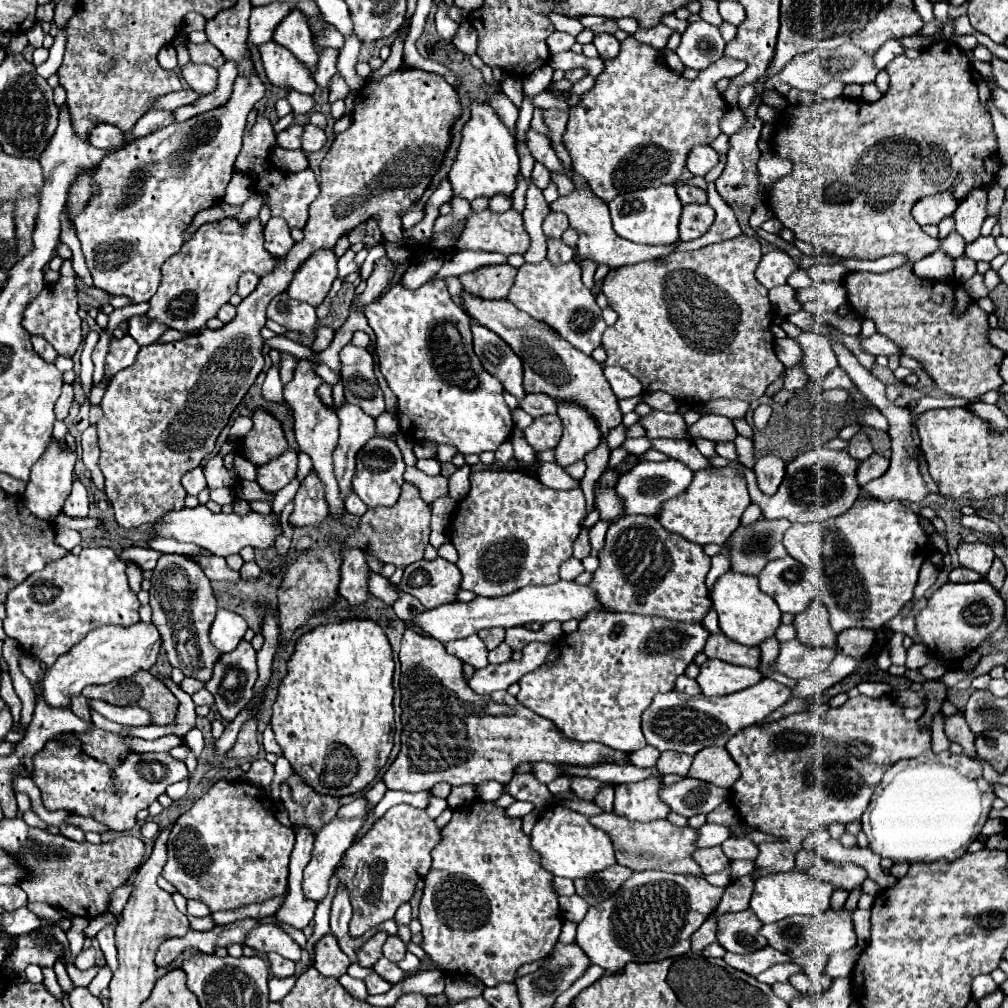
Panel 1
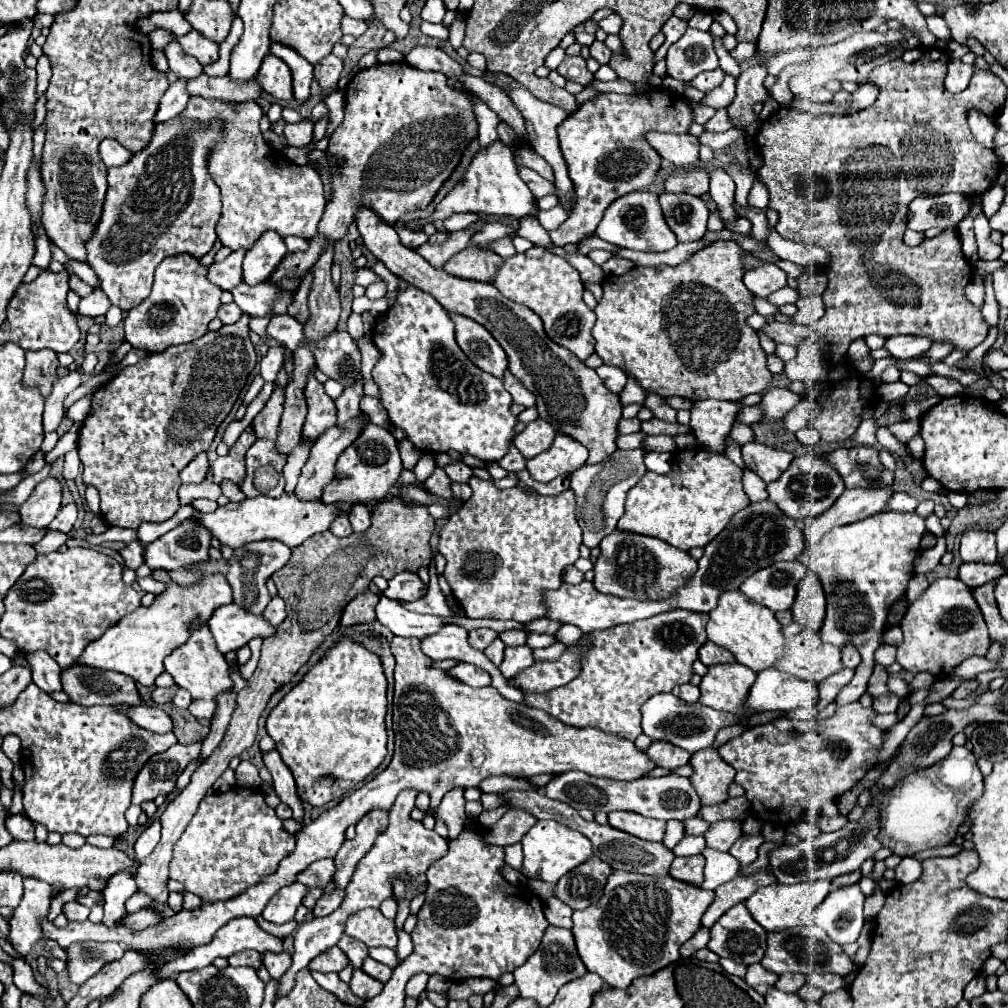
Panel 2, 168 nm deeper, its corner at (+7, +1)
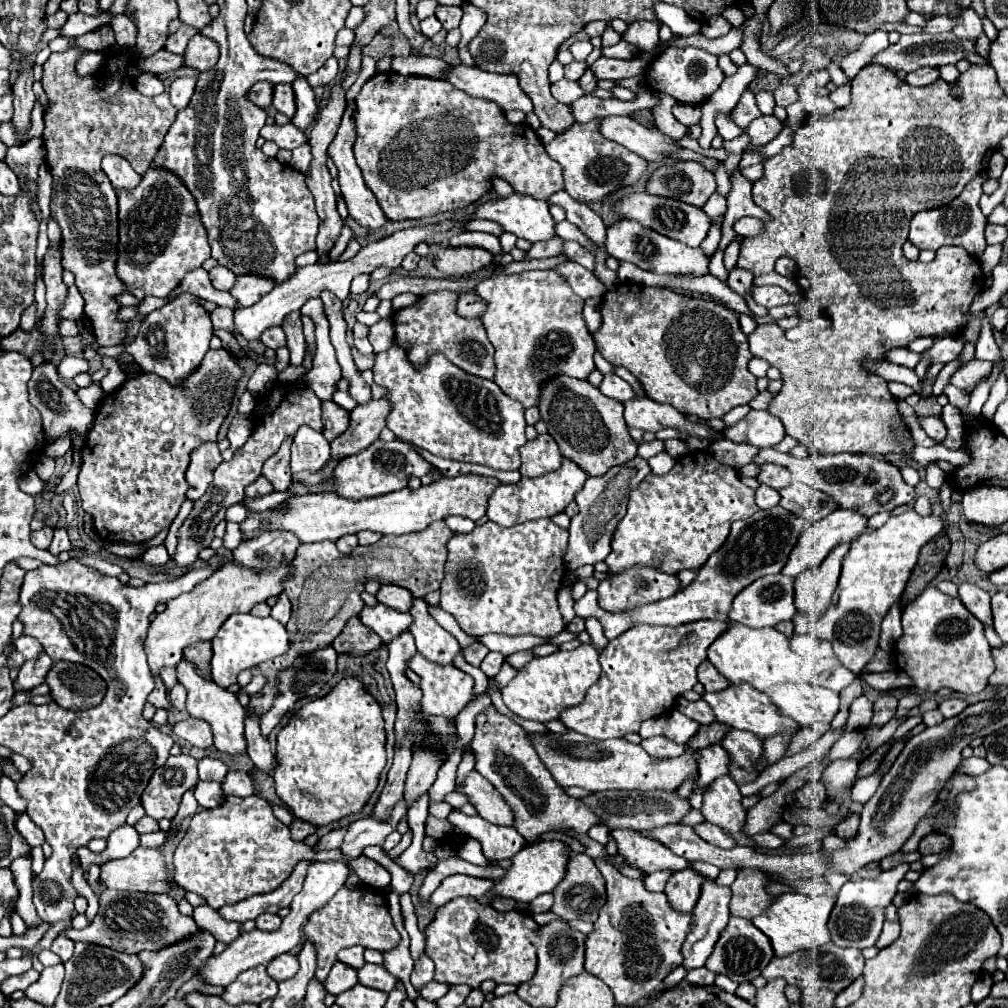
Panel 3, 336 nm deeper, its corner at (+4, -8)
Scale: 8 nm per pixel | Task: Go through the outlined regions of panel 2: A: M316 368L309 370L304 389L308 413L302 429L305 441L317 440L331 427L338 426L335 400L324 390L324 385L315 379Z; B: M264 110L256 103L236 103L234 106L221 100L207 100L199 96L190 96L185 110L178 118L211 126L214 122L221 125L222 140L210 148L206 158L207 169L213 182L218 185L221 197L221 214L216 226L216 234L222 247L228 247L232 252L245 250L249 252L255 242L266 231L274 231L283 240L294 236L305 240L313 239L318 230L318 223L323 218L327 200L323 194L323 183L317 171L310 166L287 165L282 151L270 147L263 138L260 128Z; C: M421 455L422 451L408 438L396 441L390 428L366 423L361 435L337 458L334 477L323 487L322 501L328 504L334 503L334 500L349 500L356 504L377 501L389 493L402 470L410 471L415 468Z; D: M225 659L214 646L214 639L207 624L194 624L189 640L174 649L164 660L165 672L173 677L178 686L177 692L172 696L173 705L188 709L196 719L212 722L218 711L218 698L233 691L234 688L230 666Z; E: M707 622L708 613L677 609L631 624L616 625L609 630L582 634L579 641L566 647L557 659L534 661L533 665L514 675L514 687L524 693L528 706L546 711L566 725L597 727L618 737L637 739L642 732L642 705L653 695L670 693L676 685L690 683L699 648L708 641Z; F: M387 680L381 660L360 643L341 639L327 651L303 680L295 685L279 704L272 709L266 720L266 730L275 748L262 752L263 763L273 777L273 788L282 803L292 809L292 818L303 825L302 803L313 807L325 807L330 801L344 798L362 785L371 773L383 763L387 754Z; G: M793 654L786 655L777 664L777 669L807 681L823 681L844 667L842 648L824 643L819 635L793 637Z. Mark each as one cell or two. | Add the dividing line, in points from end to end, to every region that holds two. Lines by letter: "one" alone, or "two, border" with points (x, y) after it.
A: one
B: one
C: two, border (397, 441), (398, 456), (404, 469)
D: two, border (178, 687), (184, 688), (190, 695), (191, 699), (188, 708)
E: two, border (590, 634), (591, 644), (585, 650), (580, 672), (573, 679), (544, 693), (524, 694)
F: two, border (275, 748), (290, 771), (294, 779), (296, 794), (302, 802)
G: one

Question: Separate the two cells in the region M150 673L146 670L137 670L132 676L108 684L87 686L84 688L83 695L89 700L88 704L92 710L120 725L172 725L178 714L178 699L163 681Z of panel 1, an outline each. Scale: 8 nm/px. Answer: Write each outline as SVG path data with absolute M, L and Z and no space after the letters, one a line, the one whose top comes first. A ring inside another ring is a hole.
M137 670L132 676L120 678L108 684L91 685L84 688L83 695L90 701L92 699L104 700L114 706L137 706L149 712L151 724L168 726L175 723L178 714L178 699L169 690L168 686L150 671Z
M92 699L89 707L112 722L128 726L144 726L151 724L149 712L137 706L114 706L104 700Z

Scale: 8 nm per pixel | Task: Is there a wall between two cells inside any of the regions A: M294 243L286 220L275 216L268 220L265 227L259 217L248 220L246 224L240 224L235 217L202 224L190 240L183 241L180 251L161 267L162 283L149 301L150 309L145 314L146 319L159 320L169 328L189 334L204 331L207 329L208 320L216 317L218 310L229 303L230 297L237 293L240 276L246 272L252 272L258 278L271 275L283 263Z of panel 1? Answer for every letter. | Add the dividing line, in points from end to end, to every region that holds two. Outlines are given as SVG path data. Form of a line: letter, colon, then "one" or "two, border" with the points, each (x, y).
A: two, border (264, 227), (263, 245), (273, 255), (285, 255)

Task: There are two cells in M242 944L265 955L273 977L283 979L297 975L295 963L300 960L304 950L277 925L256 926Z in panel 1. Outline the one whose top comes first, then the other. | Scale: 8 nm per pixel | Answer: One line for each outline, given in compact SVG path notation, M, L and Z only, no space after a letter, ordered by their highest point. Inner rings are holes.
M272 924L256 926L242 941L242 944L263 955L275 952L275 954L280 954L295 963L300 960L302 951L304 951L282 928Z
M275 952L267 953L265 958L273 977L283 979L297 975L296 964L292 960L287 960L287 958L280 956L280 954L275 954Z

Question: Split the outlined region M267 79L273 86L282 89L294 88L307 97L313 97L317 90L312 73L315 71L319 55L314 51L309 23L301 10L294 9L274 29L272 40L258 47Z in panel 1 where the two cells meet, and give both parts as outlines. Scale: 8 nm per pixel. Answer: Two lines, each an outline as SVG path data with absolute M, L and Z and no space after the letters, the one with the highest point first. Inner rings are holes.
M291 10L274 29L272 39L288 48L300 63L310 69L311 73L315 71L319 55L314 51L309 23L301 10Z
M269 40L258 47L267 79L273 86L282 89L294 88L307 97L313 97L317 90L310 69L300 63L288 48Z

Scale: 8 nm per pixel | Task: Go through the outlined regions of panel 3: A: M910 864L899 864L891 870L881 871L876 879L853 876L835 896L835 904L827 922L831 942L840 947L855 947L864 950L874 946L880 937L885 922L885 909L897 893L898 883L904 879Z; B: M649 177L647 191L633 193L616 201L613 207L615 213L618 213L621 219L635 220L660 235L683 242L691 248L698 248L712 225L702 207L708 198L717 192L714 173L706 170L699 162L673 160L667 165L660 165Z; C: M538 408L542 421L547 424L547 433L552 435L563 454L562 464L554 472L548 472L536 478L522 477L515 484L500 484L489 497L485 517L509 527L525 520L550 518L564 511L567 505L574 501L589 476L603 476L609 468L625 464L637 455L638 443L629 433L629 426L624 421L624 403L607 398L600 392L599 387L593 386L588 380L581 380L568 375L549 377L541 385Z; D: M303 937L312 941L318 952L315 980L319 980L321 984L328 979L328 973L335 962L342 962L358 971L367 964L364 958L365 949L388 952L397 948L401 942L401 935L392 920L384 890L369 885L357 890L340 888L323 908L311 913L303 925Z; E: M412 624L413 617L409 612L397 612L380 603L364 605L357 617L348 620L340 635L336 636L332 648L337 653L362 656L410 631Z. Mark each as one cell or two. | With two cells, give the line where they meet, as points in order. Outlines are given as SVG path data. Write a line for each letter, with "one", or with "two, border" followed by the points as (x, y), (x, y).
A: one
B: two, border (647, 192), (653, 195), (679, 199), (701, 208)
C: two, border (563, 457), (568, 457), (589, 475)
D: two, border (365, 948), (359, 944), (345, 947), (337, 954), (337, 960)
E: two, border (356, 618), (369, 627), (383, 642)

